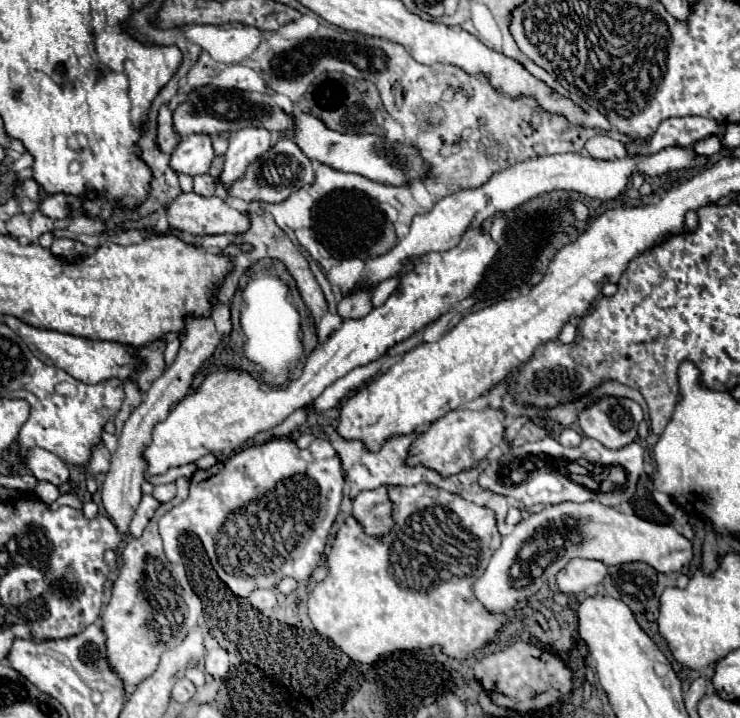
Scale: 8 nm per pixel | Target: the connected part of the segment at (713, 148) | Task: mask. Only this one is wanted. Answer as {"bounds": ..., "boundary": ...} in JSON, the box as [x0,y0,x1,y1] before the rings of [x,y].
{"bounds":[695,137,721,155],"boundary":[[[707,137],[707,139],[699,141],[699,143],[695,143],[695,151],[699,155],[713,155],[719,149],[721,149],[721,141],[717,137]]]}

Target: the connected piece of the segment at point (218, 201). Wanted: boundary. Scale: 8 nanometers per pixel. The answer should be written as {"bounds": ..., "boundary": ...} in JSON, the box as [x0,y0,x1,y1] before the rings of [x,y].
{"bounds":[167,193,249,235],"boundary":[[[181,193],[169,207],[167,207],[167,221],[173,229],[179,229],[189,235],[243,235],[249,227],[249,213],[237,211],[229,207],[221,197],[201,197],[197,193]]]}

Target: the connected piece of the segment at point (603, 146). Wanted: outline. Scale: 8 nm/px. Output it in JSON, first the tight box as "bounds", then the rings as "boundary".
{"bounds":[585,135,627,159],"boundary":[[[595,135],[591,137],[587,143],[585,143],[585,151],[595,157],[595,159],[623,159],[627,157],[627,147],[617,141],[617,139],[611,139],[609,135]]]}

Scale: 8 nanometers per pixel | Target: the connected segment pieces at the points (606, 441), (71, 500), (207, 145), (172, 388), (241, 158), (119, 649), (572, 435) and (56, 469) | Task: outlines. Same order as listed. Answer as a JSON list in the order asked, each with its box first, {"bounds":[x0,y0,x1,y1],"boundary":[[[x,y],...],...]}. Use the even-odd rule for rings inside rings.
[{"bounds":[579,399,643,449],"boundary":[[[601,399],[579,415],[583,433],[609,449],[621,449],[637,439],[637,425],[643,421],[643,409],[631,399]]]},{"bounds":[47,494,83,509],"boundary":[[[63,494],[57,499],[57,501],[47,505],[49,509],[57,509],[61,505],[68,505],[75,509],[81,509],[83,503],[74,494]]]},{"bounds":[171,133,215,177],"boundary":[[[191,133],[179,139],[177,149],[171,153],[171,167],[177,173],[187,173],[191,177],[203,175],[209,171],[211,161],[215,159],[211,135]]]},{"bounds":[101,317,221,537],"boundary":[[[189,317],[187,329],[181,339],[181,349],[179,349],[175,361],[165,369],[165,373],[159,379],[155,379],[155,383],[147,391],[145,401],[131,413],[131,417],[127,419],[127,423],[123,427],[123,433],[119,437],[119,449],[111,455],[111,469],[109,469],[103,489],[101,489],[105,511],[123,537],[129,535],[129,523],[131,523],[135,509],[143,495],[141,483],[145,481],[145,463],[141,463],[141,447],[145,447],[145,443],[149,443],[153,425],[163,421],[169,415],[171,407],[189,395],[193,375],[213,357],[219,341],[221,341],[221,335],[215,331],[211,317]]]},{"bounds":[219,127,271,187],"boundary":[[[245,127],[231,135],[229,149],[225,153],[225,167],[219,177],[221,185],[227,187],[231,181],[239,179],[245,173],[245,167],[269,149],[269,143],[271,131],[263,127]]]},{"bounds":[103,479,203,685],"boundary":[[[177,479],[177,495],[169,503],[163,503],[153,519],[149,521],[145,533],[139,539],[131,539],[123,547],[123,565],[119,569],[119,577],[113,585],[113,597],[103,607],[103,627],[107,635],[107,651],[111,667],[121,675],[125,685],[137,685],[145,677],[149,677],[163,655],[163,651],[187,637],[187,633],[197,625],[199,615],[203,613],[201,599],[191,589],[185,567],[173,565],[167,561],[163,553],[163,543],[157,531],[157,521],[189,495],[189,479]],[[165,615],[165,635],[159,631],[155,619]]]},{"bounds":[559,429,583,447],"boundary":[[[563,429],[559,443],[561,443],[561,445],[567,445],[567,447],[577,447],[577,445],[581,443],[581,439],[583,439],[583,437],[581,437],[577,431],[573,431],[573,429]]]},{"bounds":[25,449,69,487],"boundary":[[[45,449],[29,451],[29,455],[25,457],[25,463],[33,471],[37,481],[49,481],[57,487],[69,481],[67,465],[59,457],[55,457],[53,453],[49,453]]]}]

